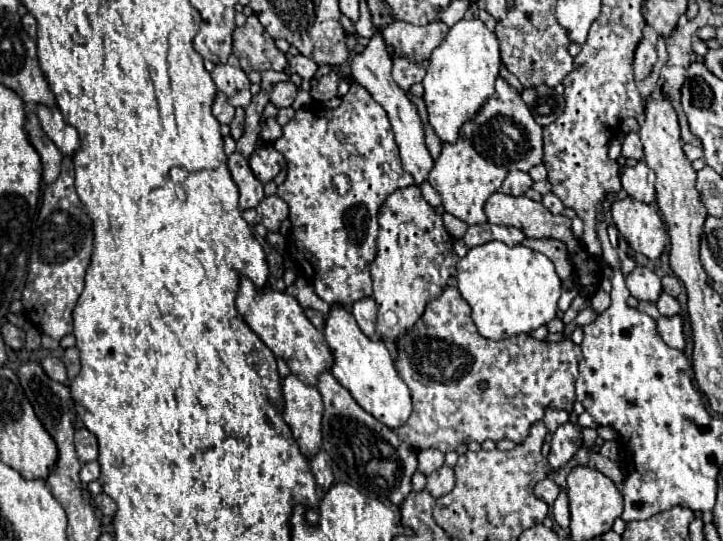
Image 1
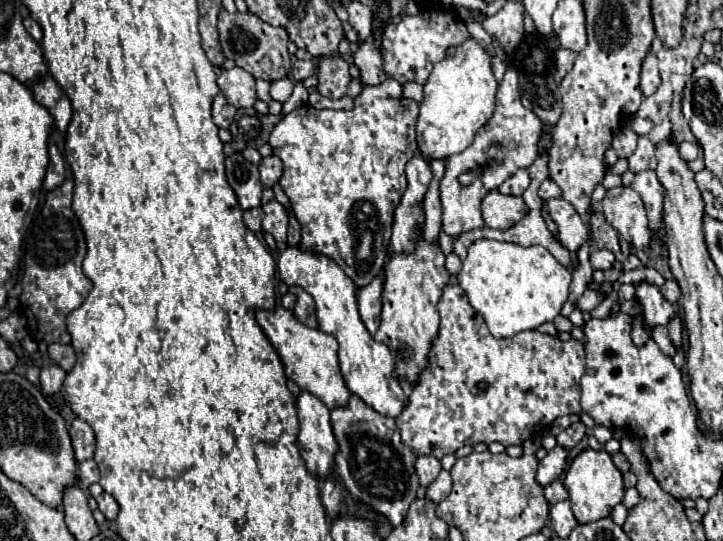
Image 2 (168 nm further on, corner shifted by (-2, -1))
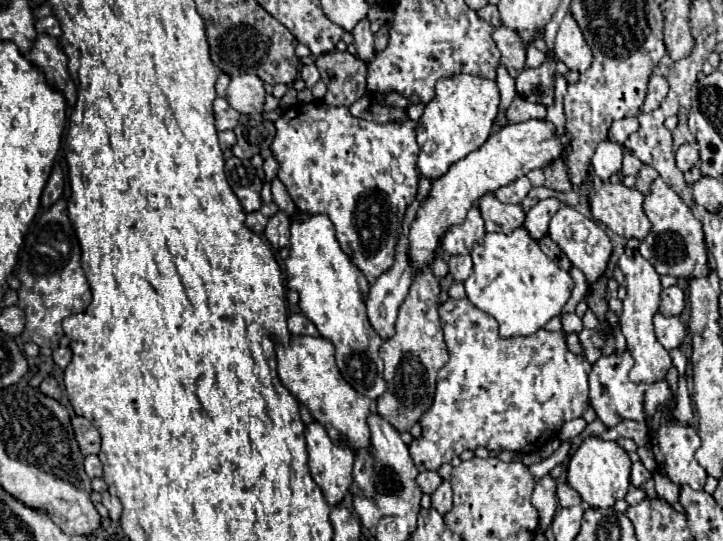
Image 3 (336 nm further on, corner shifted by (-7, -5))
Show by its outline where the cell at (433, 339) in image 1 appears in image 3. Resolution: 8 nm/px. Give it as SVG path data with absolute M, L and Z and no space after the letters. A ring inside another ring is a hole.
M448 298L440 306L440 324L450 352L450 360L440 368L432 406L422 414L422 436L410 442L410 456L416 468L438 470L444 462L460 456L464 450L478 446L490 452L512 450L520 454L540 452L542 446L558 436L564 422L580 418L588 408L588 374L586 358L576 356L566 346L564 332L534 332L532 336L500 338L498 324L492 316L478 310L468 298Z

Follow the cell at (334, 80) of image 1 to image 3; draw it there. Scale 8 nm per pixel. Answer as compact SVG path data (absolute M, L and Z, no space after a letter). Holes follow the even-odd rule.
M328 52L316 58L316 66L320 70L322 82L326 84L328 92L324 96L324 102L328 106L350 106L354 100L362 98L366 94L366 64L352 56L350 52Z

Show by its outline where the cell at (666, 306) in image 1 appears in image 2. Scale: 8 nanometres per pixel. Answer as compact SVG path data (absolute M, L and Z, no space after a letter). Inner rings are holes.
M677 316L669 322L667 330L669 330L669 340L671 340L671 344L673 344L675 348L681 348L681 320L679 320Z

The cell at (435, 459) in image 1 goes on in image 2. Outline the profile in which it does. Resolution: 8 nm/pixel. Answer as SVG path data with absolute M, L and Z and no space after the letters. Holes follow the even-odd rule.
M419 456L415 468L417 468L419 484L429 486L437 478L437 474L441 472L441 462L437 458L433 458L433 456Z

